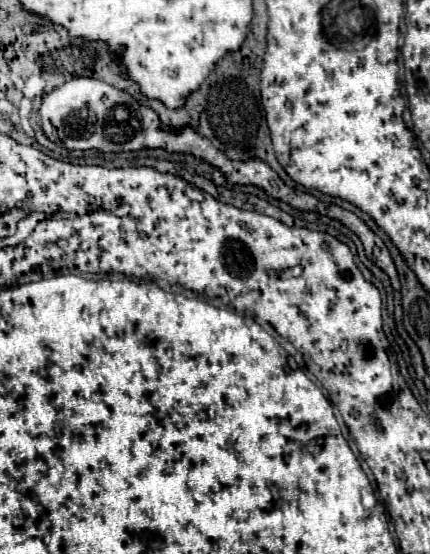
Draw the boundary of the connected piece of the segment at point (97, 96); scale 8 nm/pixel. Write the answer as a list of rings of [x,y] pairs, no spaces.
[[[78,77],[64,83],[60,89],[46,93],[42,97],[38,115],[40,115],[40,125],[44,135],[50,141],[60,139],[62,147],[68,151],[96,149],[102,153],[122,153],[122,151],[140,151],[140,149],[166,149],[170,153],[188,153],[220,169],[230,185],[254,185],[264,193],[268,193],[270,197],[280,199],[298,211],[314,211],[314,207],[320,205],[320,201],[314,199],[312,195],[302,191],[298,193],[296,189],[286,187],[284,181],[268,167],[268,163],[260,159],[250,159],[248,163],[232,163],[230,159],[226,159],[222,151],[212,147],[208,139],[196,135],[194,129],[186,127],[180,133],[168,131],[150,107],[138,105],[138,101],[128,93],[122,93],[98,79]]]

